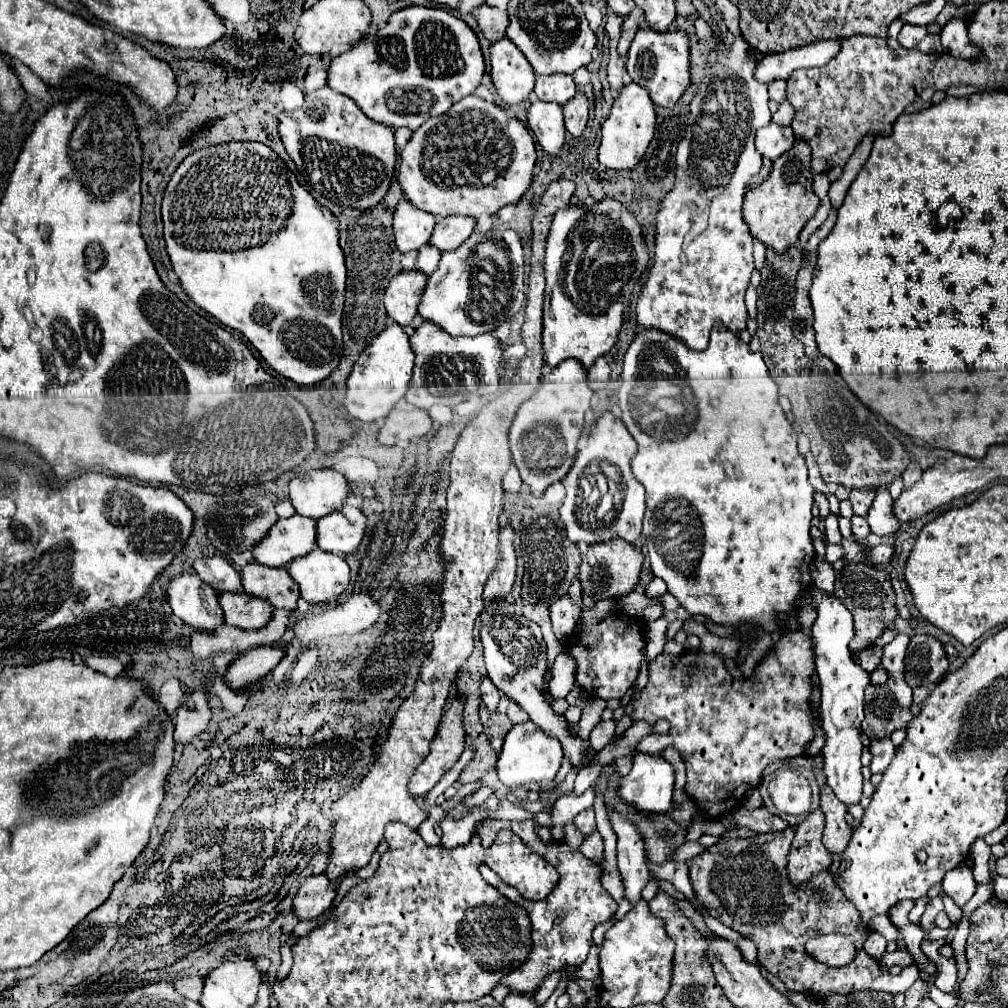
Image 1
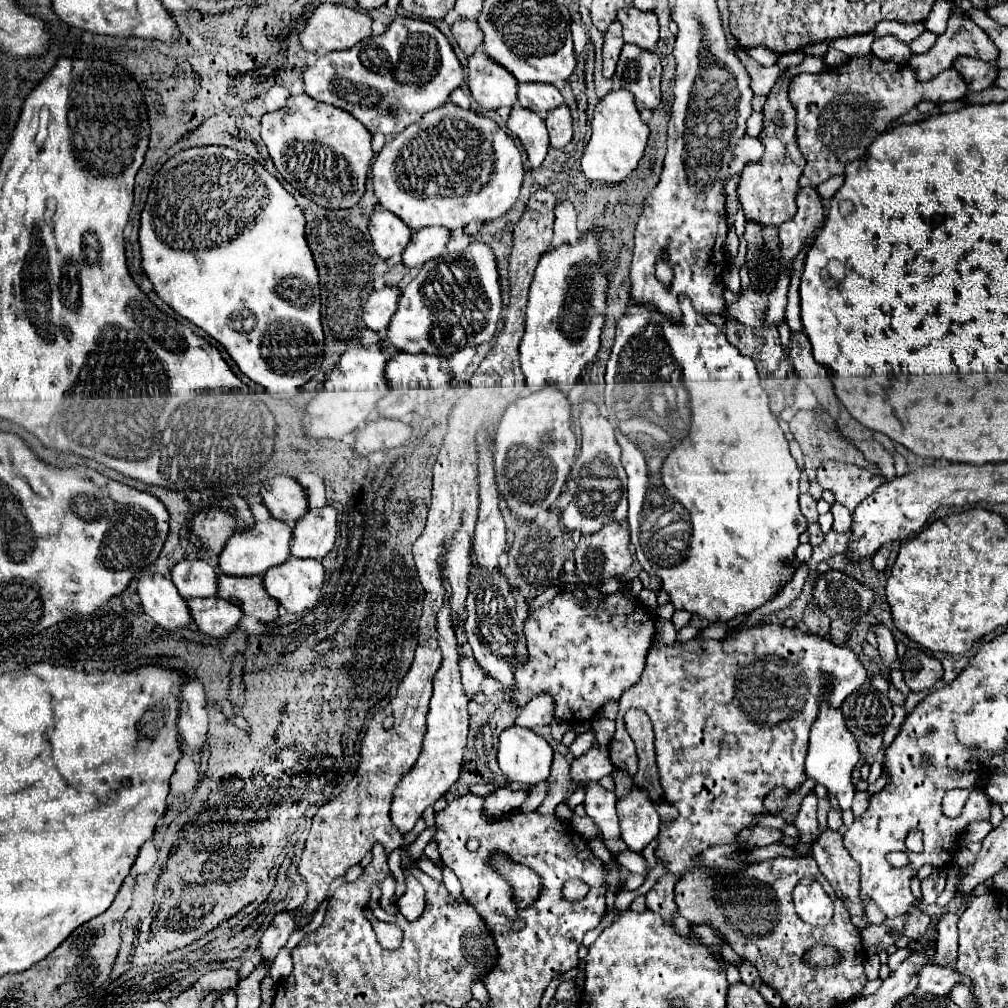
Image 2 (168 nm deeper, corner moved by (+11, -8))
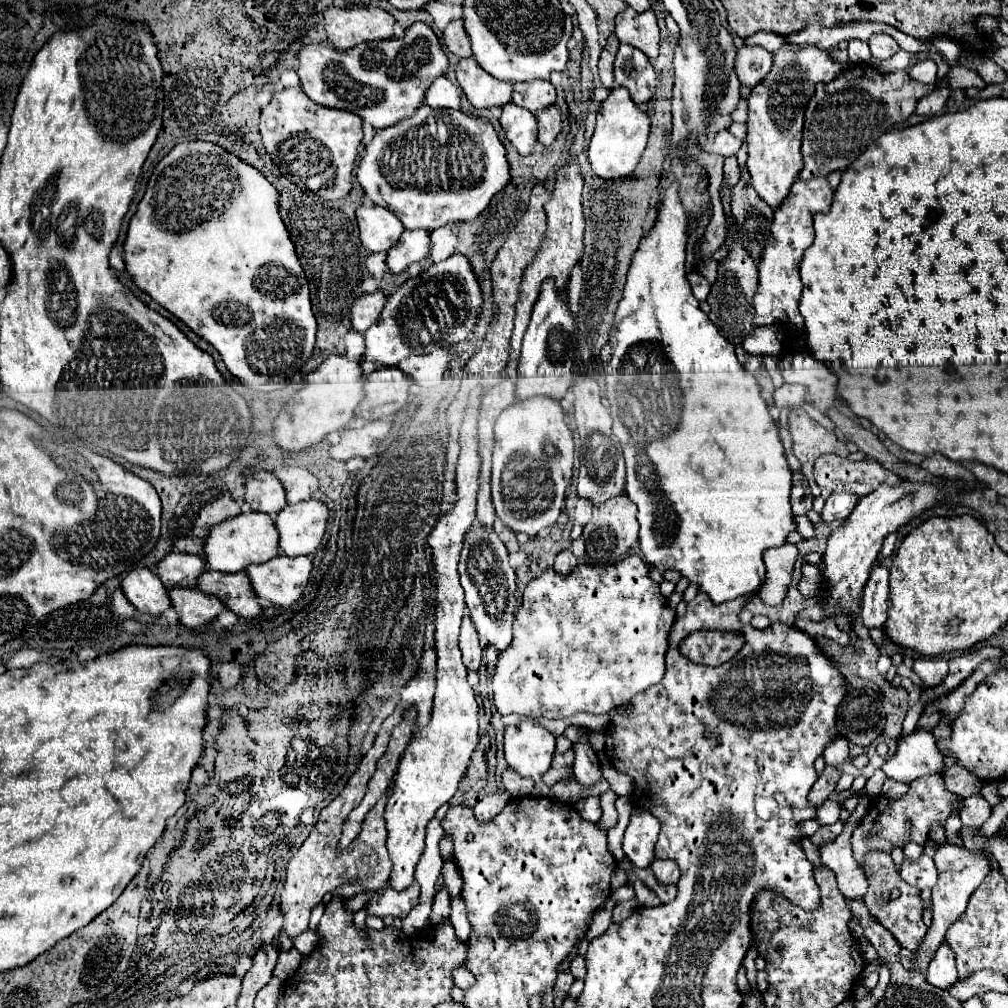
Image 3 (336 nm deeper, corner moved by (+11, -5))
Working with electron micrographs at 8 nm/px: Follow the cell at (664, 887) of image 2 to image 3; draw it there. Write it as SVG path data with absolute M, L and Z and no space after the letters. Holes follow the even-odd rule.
M656 859L656 861L652 861L650 869L654 871L654 875L656 875L658 883L662 883L662 885L678 883L680 869L678 869L678 865L676 865L676 863L672 863L670 859L666 859L666 861L658 861L658 859Z

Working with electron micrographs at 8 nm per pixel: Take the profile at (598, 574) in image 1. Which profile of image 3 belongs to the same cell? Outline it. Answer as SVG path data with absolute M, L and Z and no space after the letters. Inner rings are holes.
M616 497L616 499L610 499L610 501L594 507L592 519L584 527L584 533L582 535L586 539L586 553L590 557L590 563L594 563L594 565L606 565L610 561L616 561L618 557L628 555L630 547L638 539L636 507L628 501L628 497Z

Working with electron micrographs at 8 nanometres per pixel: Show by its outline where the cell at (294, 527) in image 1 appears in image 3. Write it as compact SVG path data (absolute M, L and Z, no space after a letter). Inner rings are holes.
M256 511L242 513L234 519L228 519L224 523L218 523L216 527L212 527L212 531L206 539L206 547L204 547L206 567L214 569L214 571L222 571L222 573L244 571L248 565L266 563L272 557L280 555L278 541L280 541L280 535L278 535L278 531L274 527L274 519L270 515L256 513Z

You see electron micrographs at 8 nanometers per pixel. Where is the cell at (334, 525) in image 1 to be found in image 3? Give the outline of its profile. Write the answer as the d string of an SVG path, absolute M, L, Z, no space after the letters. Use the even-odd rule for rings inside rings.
M310 499L296 505L286 505L276 515L280 533L280 551L288 557L314 555L328 523L328 507L322 501Z

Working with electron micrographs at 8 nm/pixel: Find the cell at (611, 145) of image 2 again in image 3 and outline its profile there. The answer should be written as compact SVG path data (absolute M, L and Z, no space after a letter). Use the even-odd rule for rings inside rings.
M624 87L612 89L610 95L600 103L596 115L596 129L588 147L588 161L594 173L602 179L616 179L630 175L644 153L648 133L650 133L650 117L632 103Z

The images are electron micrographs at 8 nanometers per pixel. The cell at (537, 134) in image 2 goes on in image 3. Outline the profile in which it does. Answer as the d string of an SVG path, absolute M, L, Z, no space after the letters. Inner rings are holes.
M508 103L502 107L500 125L520 155L526 157L534 151L534 145L538 143L538 125L534 113L528 113L516 103Z

